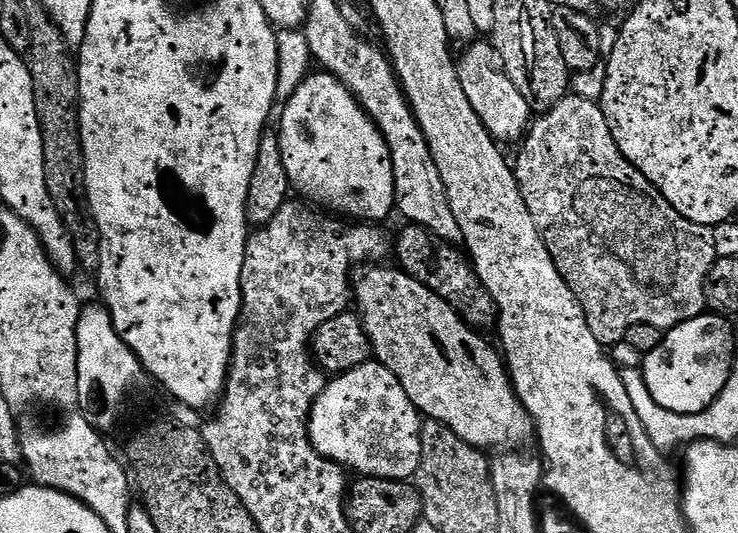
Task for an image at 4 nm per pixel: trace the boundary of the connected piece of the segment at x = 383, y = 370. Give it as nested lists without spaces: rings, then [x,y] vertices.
[[[369,362],[358,366],[349,372],[341,372],[335,378],[329,379],[325,383],[322,394],[312,404],[312,412],[308,416],[308,437],[312,440],[314,450],[318,455],[326,460],[332,460],[334,463],[351,470],[360,476],[381,476],[387,480],[407,480],[411,481],[418,470],[418,462],[422,454],[422,438],[420,437],[420,425],[422,423],[422,413],[420,409],[410,402],[406,390],[402,390],[402,382],[391,372],[385,364],[379,362]]]

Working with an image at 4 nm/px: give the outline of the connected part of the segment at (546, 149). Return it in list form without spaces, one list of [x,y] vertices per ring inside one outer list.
[[[575,94],[562,97],[554,107],[537,115],[531,121],[519,148],[520,153],[517,154],[516,160],[514,159],[514,171],[522,198],[534,218],[534,226],[538,226],[538,234],[542,238],[558,274],[562,274],[562,278],[568,283],[570,290],[574,290],[584,311],[586,322],[590,326],[594,338],[598,338],[600,344],[611,346],[611,344],[617,343],[619,345],[623,341],[626,330],[630,330],[630,326],[645,324],[667,330],[682,322],[690,322],[690,318],[705,315],[708,307],[704,289],[706,278],[710,274],[714,262],[718,259],[715,231],[698,222],[690,222],[686,218],[682,218],[682,214],[678,214],[678,210],[674,210],[674,206],[670,206],[670,202],[666,202],[666,198],[662,198],[659,190],[625,158],[622,150],[618,150],[618,142],[614,142],[614,134],[606,122],[606,114],[595,99],[587,100],[586,97],[575,96]]]

